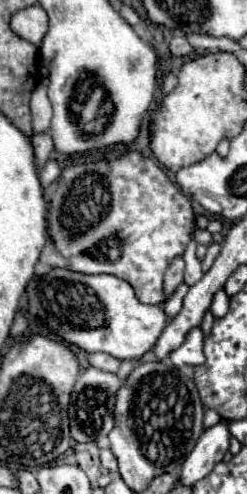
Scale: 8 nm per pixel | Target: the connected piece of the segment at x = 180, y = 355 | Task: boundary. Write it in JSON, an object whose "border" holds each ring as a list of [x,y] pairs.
{"border":[[[191,328],[185,336],[185,342],[175,348],[169,354],[169,360],[173,366],[197,366],[205,362],[203,356],[203,330],[201,328]]]}

